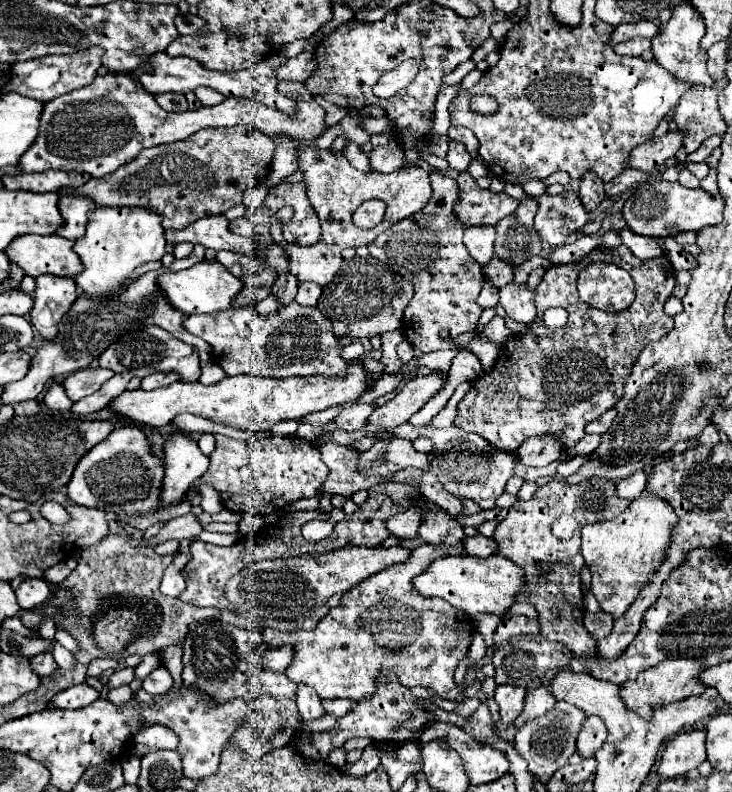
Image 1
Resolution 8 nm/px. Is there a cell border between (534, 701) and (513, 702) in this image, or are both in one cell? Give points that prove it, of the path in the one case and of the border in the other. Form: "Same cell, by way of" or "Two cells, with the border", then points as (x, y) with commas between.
Two cells, with the border (514, 724), (516, 722), (516, 719), (520, 717), (521, 712), (524, 710), (526, 689)

